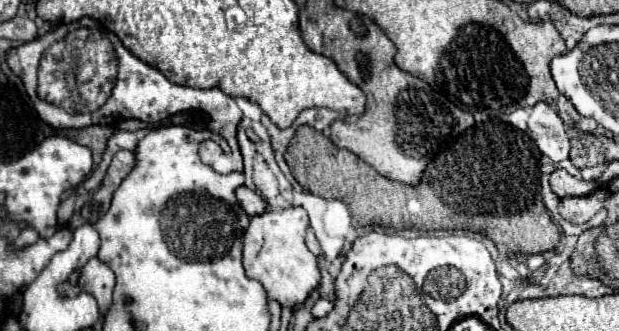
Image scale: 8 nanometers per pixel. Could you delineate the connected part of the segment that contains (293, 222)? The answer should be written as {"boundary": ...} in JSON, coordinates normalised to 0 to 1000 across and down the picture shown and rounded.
{"boundary":[[[467,625],[457,637],[431,637],[425,650],[405,656],[393,710],[393,807],[399,837],[415,843],[428,867],[431,897],[444,903],[464,934],[489,921],[519,855],[512,776],[493,740],[496,686],[496,637],[486,625]]]}

